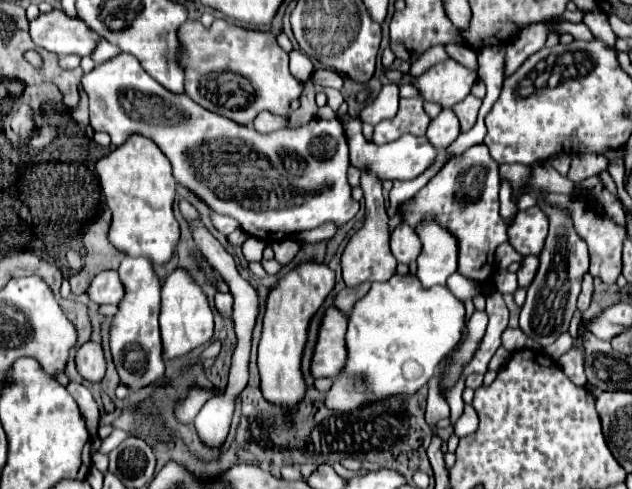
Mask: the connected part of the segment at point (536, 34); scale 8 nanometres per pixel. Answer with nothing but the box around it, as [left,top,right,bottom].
[504,19,592,75]

